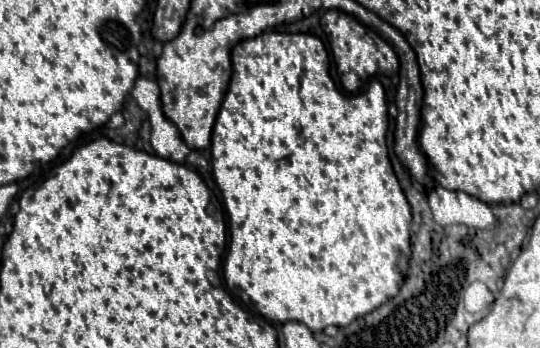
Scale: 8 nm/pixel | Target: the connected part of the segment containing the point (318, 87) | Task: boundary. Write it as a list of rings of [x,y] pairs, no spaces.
[[[266,31],[252,39],[244,39],[232,47],[232,79],[212,131],[210,151],[212,151],[214,179],[222,191],[226,211],[230,217],[230,249],[224,261],[225,286],[232,296],[246,305],[243,307],[249,313],[252,314],[252,304],[254,304],[257,314],[270,321],[278,323],[300,321],[306,323],[310,331],[322,331],[328,325],[344,327],[352,323],[356,317],[362,317],[372,309],[380,307],[398,293],[402,283],[402,275],[398,271],[398,255],[400,249],[410,243],[412,215],[410,215],[410,203],[394,175],[386,147],[386,131],[389,124],[387,108],[384,88],[376,79],[364,89],[364,93],[346,97],[336,89],[328,73],[326,47],[316,35]]]

